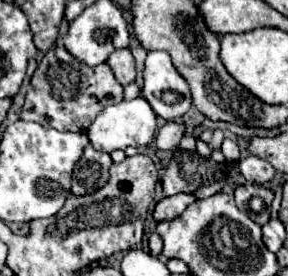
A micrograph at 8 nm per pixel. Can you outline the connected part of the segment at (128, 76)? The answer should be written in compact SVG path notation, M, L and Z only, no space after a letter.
M129 48L115 50L109 56L107 64L111 66L111 70L113 70L113 74L115 74L115 78L117 78L117 82L121 86L127 86L127 84L131 84L135 80L135 58L133 58Z

